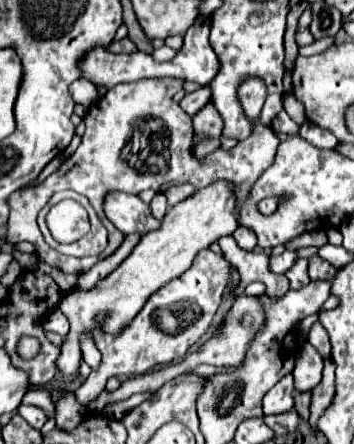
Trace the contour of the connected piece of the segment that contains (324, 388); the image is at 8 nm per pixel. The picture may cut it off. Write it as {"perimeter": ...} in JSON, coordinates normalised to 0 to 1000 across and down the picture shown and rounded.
{"perimeter":[[[918,809],[918,827],[912,827],[912,854],[907,863],[884,876],[884,903],[879,903],[879,939],[873,953],[890,962],[895,957],[895,939],[918,926],[918,917],[929,917],[941,890],[946,890],[946,840],[941,840],[941,813]]]}

